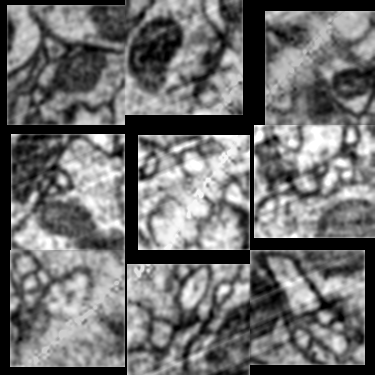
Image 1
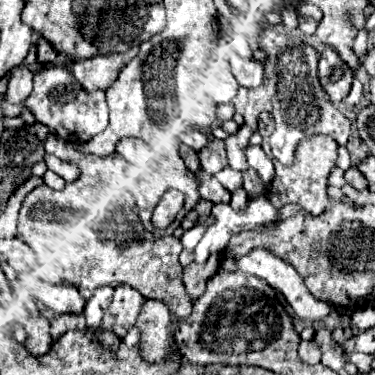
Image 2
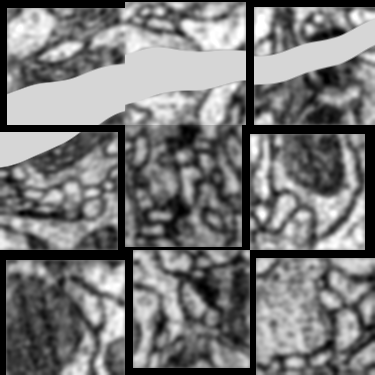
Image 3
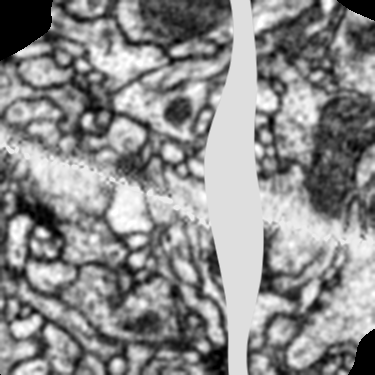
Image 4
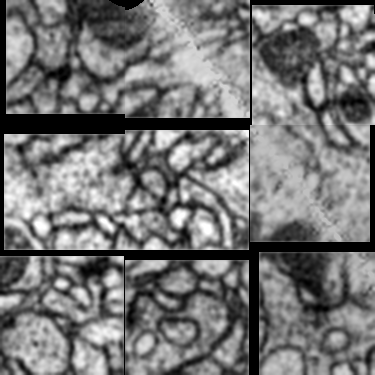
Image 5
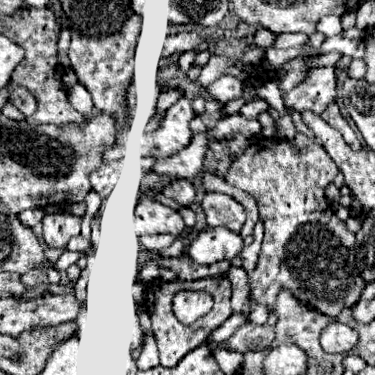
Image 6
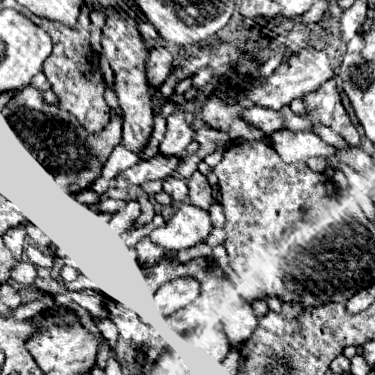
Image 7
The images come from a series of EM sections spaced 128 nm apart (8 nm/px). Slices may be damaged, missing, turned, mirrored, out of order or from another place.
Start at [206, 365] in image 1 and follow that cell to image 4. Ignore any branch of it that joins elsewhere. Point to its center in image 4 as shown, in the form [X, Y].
[150, 314]

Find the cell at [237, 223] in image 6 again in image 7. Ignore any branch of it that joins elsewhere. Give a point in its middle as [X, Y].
[200, 192]

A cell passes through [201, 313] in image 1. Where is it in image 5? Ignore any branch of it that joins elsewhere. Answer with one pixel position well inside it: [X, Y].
[180, 283]

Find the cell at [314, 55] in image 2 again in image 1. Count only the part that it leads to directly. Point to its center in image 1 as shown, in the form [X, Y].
[314, 118]

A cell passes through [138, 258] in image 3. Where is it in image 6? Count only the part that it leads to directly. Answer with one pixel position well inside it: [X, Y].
[175, 134]

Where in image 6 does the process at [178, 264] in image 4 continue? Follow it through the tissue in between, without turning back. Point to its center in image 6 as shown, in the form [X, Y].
[213, 244]

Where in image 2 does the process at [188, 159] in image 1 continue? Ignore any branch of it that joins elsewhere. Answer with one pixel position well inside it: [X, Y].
[196, 140]

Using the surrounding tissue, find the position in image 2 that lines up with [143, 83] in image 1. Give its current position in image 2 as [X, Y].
[152, 93]

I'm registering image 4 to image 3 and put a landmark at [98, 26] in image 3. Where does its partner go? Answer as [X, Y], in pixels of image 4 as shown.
[362, 207]

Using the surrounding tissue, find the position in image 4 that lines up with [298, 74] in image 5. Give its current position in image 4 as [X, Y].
[349, 143]

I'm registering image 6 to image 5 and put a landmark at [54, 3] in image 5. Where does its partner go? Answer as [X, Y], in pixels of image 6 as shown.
[34, 7]

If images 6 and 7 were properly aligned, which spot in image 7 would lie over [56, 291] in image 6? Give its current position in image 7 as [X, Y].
[53, 308]

